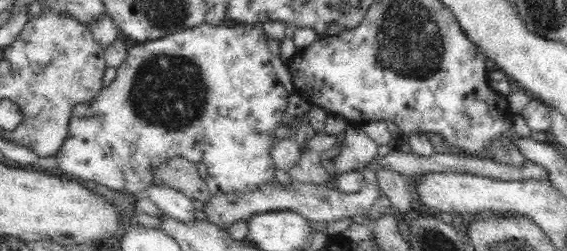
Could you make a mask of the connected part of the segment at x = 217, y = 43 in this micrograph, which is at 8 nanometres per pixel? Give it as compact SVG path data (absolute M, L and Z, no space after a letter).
M203 22L197 27L171 33L154 41L131 44L127 58L117 67L113 81L108 86L104 86L93 101L86 104L79 103L71 109L67 137L61 145L61 149L59 149L59 153L55 155L58 172L63 171L65 176L71 173L71 175L79 177L81 180L92 180L95 184L101 184L110 190L121 191L125 194L136 194L144 189L147 190L151 185L154 169L157 169L159 165L172 157L183 156L193 164L197 162L205 163L208 169L208 177L205 181L210 194L255 191L261 185L273 183L276 180L273 174L275 165L270 156L270 145L273 140L277 139L274 135L274 129L282 125L282 117L290 93L285 90L273 70L273 65L269 61L270 50L265 38L264 29L259 23L247 25L238 22L235 26L227 27L224 25L209 25L209 23Z

